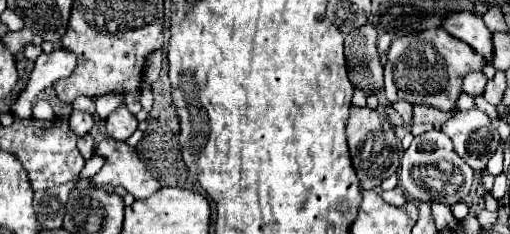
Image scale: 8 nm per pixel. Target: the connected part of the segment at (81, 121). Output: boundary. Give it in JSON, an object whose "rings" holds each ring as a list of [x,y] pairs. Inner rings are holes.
{"rings":[[[73,111],[69,117],[69,127],[75,135],[85,135],[93,127],[93,117],[87,111]]]}

